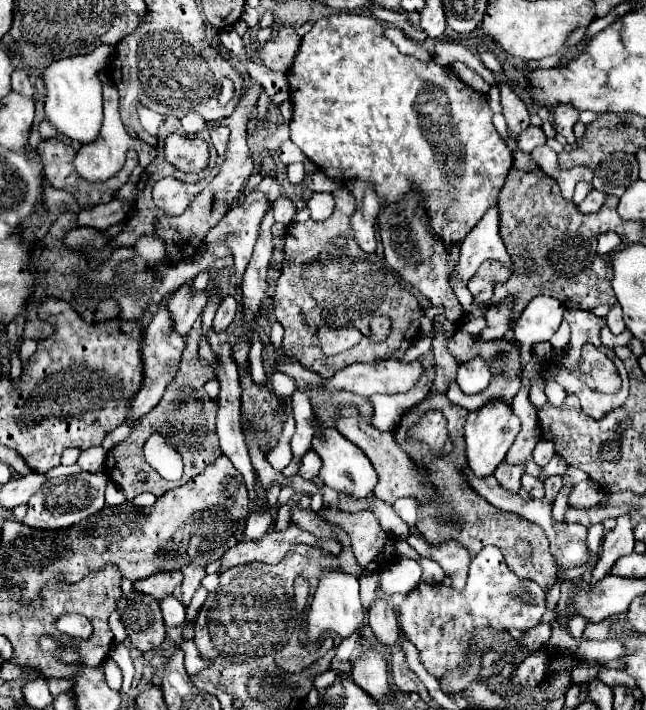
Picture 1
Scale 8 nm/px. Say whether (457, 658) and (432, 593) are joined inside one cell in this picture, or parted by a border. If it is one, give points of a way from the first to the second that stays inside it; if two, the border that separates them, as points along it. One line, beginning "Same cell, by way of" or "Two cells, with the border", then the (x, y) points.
Same cell, by way of (461, 619), (435, 600)

